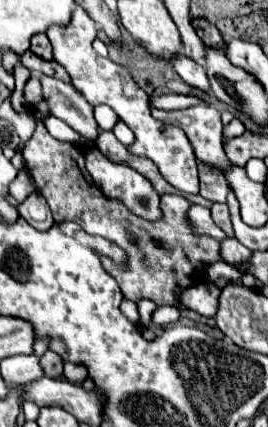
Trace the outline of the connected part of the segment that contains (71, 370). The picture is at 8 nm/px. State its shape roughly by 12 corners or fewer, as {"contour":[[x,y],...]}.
{"contour":[[67,362],[63,374],[69,382],[87,378],[87,366]]}

